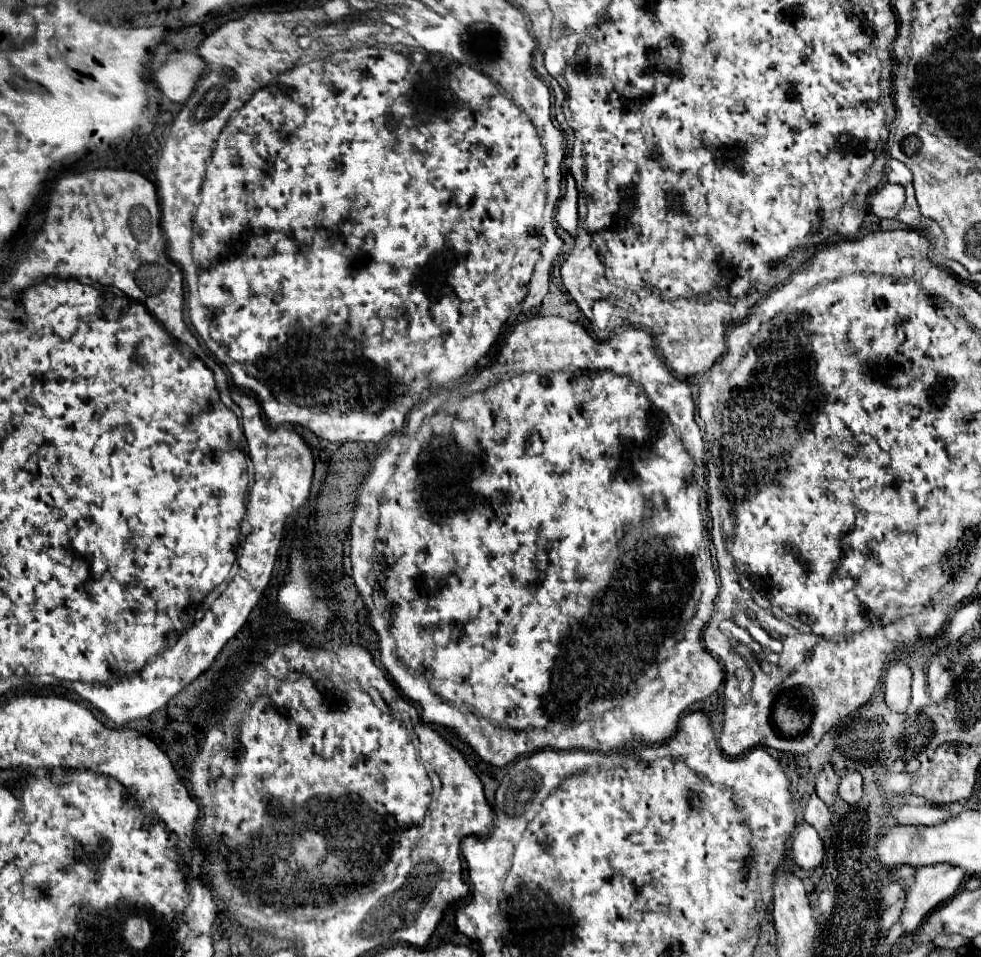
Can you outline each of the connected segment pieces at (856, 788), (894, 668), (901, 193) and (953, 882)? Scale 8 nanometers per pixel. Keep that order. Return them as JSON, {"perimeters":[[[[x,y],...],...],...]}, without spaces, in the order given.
{"perimeters":[[[[845,771],[839,785],[839,797],[847,803],[857,803],[861,799],[861,773],[857,771]]],[[[905,659],[889,663],[885,671],[885,699],[893,711],[905,713],[911,699],[912,672]]],[[[883,183],[879,189],[871,191],[869,207],[877,217],[893,219],[905,201],[905,189],[897,183]]],[[[953,865],[915,869],[913,879],[905,887],[905,907],[901,913],[903,933],[913,933],[937,905],[949,901],[965,877],[963,869],[955,869]]]]}

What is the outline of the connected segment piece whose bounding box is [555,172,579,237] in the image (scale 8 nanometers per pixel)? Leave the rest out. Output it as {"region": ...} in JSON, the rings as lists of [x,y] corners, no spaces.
{"region":[[[571,173],[565,174],[565,193],[561,197],[561,203],[559,203],[559,209],[557,209],[557,223],[575,237],[577,233],[577,185],[575,185],[575,179],[571,177]]]}

